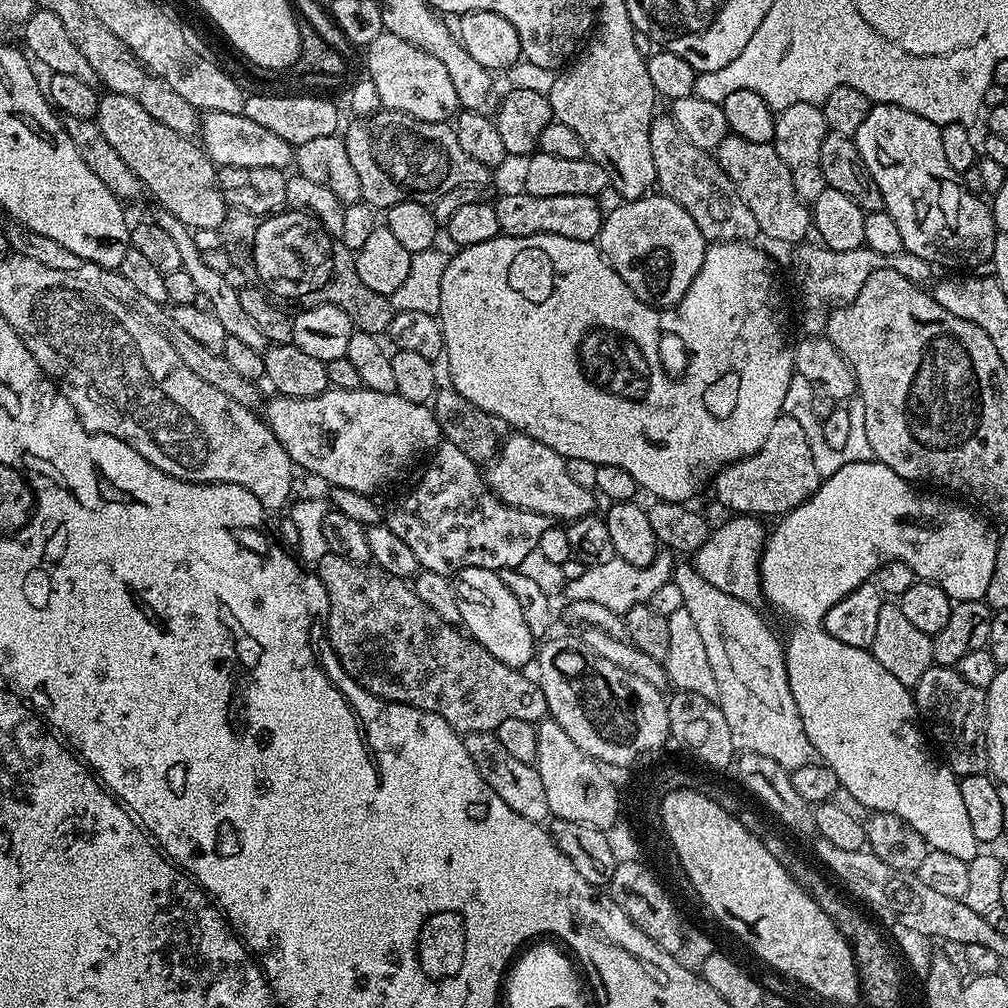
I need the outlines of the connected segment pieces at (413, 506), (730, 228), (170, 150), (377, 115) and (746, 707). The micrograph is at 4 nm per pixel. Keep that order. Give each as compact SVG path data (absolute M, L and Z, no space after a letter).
M441 442L436 445L431 456L432 461L421 474L420 481L389 512L387 509L388 529L398 534L398 538L402 538L406 546L410 546L417 565L425 572L451 577L464 568L485 568L498 573L503 568L520 568L523 559L539 548L542 534L546 534L550 526L549 517L505 504L488 487L485 473L470 458L466 458L466 454L458 450L458 446Z
M670 114L653 115L650 126L650 154L654 154L654 170L659 191L674 202L678 202L678 206L682 206L682 210L686 210L690 214L690 218L696 220L698 230L704 235L705 241L747 240L752 242L757 239L755 236L761 235L754 214L750 214L750 206L746 206L746 202L742 202L742 194L738 194L734 182L730 182L730 178L724 173L720 163L716 161L715 155L709 149L699 148L690 143L686 134L682 134L682 130L678 130L678 126Z
M117 92L101 95L94 119L102 130L102 138L106 138L106 142L110 142L110 146L117 152L118 158L122 158L122 162L126 162L126 166L134 170L147 195L149 192L161 204L159 207L163 211L169 212L190 229L219 229L226 205L216 181L217 165L212 163L203 147L193 137L178 134L178 130L170 130L170 126L162 126L162 122L150 118L150 114L146 114L146 110L142 110L142 106L134 102L134 98L126 98Z
M377 110L370 116L353 119L353 124L348 129L343 129L342 135L346 144L346 154L350 154L350 162L354 166L354 170L358 173L358 182L362 182L362 190L360 195L363 203L371 204L373 209L387 210L390 206L394 206L398 202L432 202L436 197L446 194L450 190L454 190L458 186L466 186L467 184L479 184L481 186L487 185L488 176L490 176L490 169L482 166L478 162L474 162L474 158L470 158L470 154L462 151L462 146L458 146L458 138L455 131L447 123L440 123L438 121L422 121L416 117L412 117L408 113L395 112L389 110Z
M691 563L675 565L674 581L682 590L683 608L690 612L699 633L702 634L707 657L710 658L715 681L718 682L718 703L722 714L726 714L726 723L730 725L730 734L737 749L766 754L766 758L774 758L778 766L789 770L813 763L817 754L810 738L806 738L806 730L798 714L798 706L788 681L784 649L781 641L776 641L775 634L768 629L767 622L755 612L757 609L753 605L734 598L734 594L726 594L726 590L718 590L718 586L710 586L710 582L706 582L706 578L702 578L702 574L698 574Z

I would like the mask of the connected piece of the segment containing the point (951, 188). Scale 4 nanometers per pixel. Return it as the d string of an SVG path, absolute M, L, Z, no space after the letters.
M873 104L870 114L866 114L866 122L858 126L854 139L862 162L866 162L866 170L870 170L874 182L878 182L878 190L882 190L884 211L898 222L904 251L918 254L918 258L927 260L932 266L945 264L948 268L968 270L971 264L991 261L998 229L992 220L991 207L981 197L966 191L961 177L950 170L942 150L940 129L941 125L918 114L910 114L910 110L902 110L893 104Z

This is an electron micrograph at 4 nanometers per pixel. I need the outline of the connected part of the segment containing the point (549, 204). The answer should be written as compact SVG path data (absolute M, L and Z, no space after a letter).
M517 190L495 201L494 207L498 226L505 236L561 236L590 244L599 237L604 225L606 212L600 209L600 202L597 197L586 194L554 194L554 198L538 198Z

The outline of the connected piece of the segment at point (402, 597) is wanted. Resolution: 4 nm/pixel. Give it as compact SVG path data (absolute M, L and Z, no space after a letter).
M327 551L314 564L314 571L316 577L322 582L322 586L326 586L326 594L328 595L328 623L326 625L328 644L336 652L336 657L339 658L341 666L346 670L346 674L361 684L371 696L376 696L379 700L386 700L394 704L409 704L415 708L438 714L442 718L446 718L446 722L454 731L461 734L495 732L498 726L502 726L502 722L507 722L510 718L519 718L522 722L537 725L548 716L546 694L542 694L539 683L533 677L531 680L530 677L524 676L528 674L525 674L521 669L506 666L506 662L498 662L498 658L494 658L494 654L490 654L490 650L483 648L471 636L461 631L457 625L448 624L440 618L430 606L426 606L426 602L422 602L422 598L418 598L415 587L408 580L400 580L371 563L355 564L330 551Z

